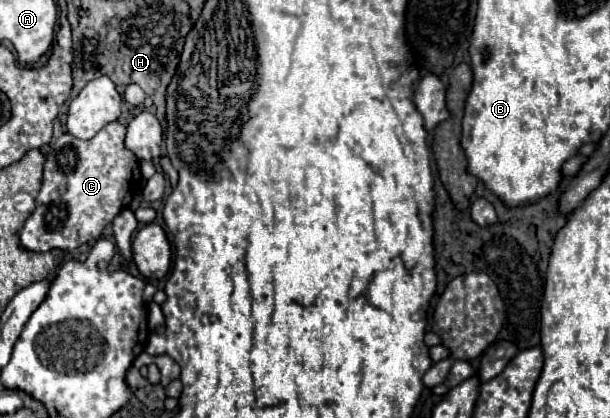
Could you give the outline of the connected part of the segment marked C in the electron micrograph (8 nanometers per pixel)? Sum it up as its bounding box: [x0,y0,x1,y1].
[20,121,142,251]

